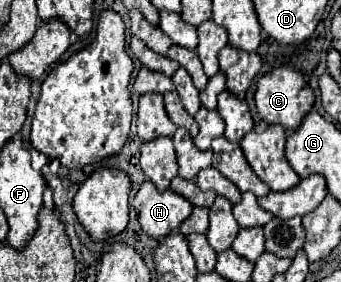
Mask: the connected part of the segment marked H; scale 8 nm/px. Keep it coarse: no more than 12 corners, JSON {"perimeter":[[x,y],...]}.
{"perimeter":[[149,180],[133,208],[143,232],[167,238],[193,212]]}

